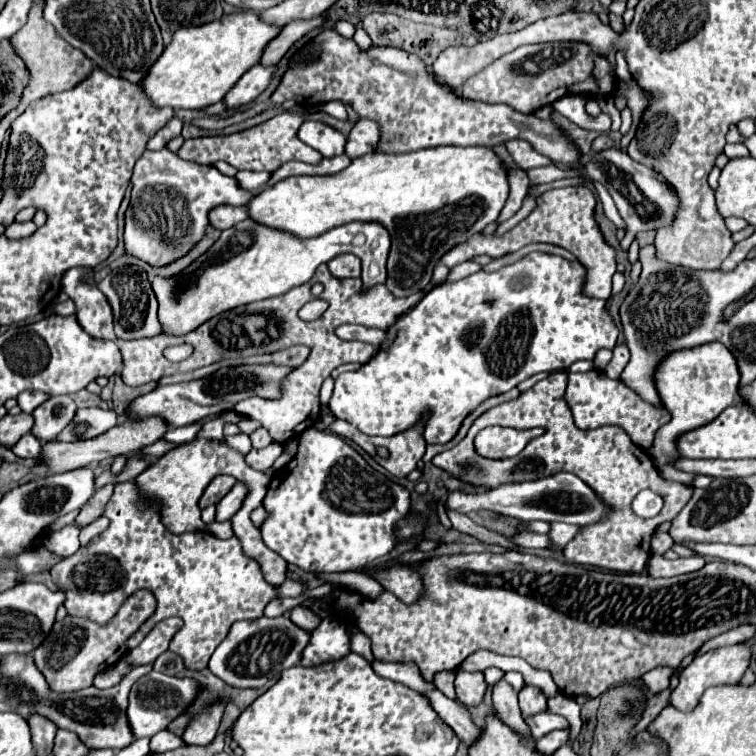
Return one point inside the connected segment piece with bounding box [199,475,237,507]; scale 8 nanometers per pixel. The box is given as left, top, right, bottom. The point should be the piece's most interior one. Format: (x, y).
(221, 485)

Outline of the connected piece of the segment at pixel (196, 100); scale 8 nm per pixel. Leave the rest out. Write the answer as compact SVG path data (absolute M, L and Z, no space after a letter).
M253 11L223 15L223 21L217 19L201 27L181 27L175 31L171 45L165 47L141 87L157 107L205 109L221 101L241 75L259 63L267 43L279 33L281 27L261 21Z

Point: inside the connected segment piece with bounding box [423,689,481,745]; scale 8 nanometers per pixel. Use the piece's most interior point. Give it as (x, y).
(455, 715)

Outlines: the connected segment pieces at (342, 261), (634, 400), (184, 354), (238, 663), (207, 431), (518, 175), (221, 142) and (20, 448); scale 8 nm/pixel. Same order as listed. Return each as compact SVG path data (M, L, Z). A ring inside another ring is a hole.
M347 253L347 255L339 255L335 259L331 259L329 263L329 271L333 277L337 279L347 279L347 277L359 277L361 275L361 261L359 257Z
M591 369L585 373L569 373L567 375L569 385L565 399L573 411L575 425L579 429L597 429L605 425L617 425L621 427L635 445L643 445L645 449L651 449L655 431L659 429L659 423L669 421L669 411L665 407L655 407L643 401L633 389L629 389L623 381L619 379L609 379L605 371Z
M183 343L183 345L175 345L175 347L169 347L169 349L165 349L165 357L169 359L169 361L183 361L183 359L187 359L189 355L191 355L191 345L187 345L187 343Z
M259 617L253 621L235 621L229 635L219 643L211 655L209 669L233 687L263 687L275 675L279 677L283 669L289 669L301 661L301 653L309 643L309 633L289 617Z
M229 411L229 413L221 413L217 419L211 419L203 425L203 429L199 431L199 437L205 437L205 439L223 439L223 427L227 423L239 423L243 421L243 417L235 411Z
M519 168L508 170L508 181L510 187L509 197L505 207L503 207L503 211L501 211L501 215L499 215L499 219L497 219L497 223L507 221L517 209L521 208L530 186L527 173Z
M299 109L293 111L285 111L275 115L273 119L255 125L251 129L233 133L233 135L223 135L223 137L199 137L199 139L187 139L183 143L183 147L177 151L177 155L181 159L193 161L193 163L201 163L201 165L215 165L215 161L227 161L229 165L237 167L237 169L249 169L249 171L275 171L279 165L287 163L287 161L303 161L303 163L311 163L317 165L323 157L321 153L317 153L315 149L311 149L309 145L305 145L303 141L297 139L297 131L303 123L303 115Z
M27 433L27 435L23 435L19 441L17 441L17 445L13 445L13 449L11 449L19 459L35 459L35 457L39 457L39 453L41 453L41 443L31 435L31 433Z

